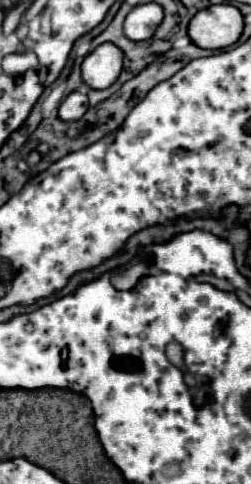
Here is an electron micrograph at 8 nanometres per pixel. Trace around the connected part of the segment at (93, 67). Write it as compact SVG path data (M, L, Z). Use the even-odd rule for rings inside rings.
M110 42L100 44L82 62L82 82L88 88L102 90L116 82L122 70L122 50Z

